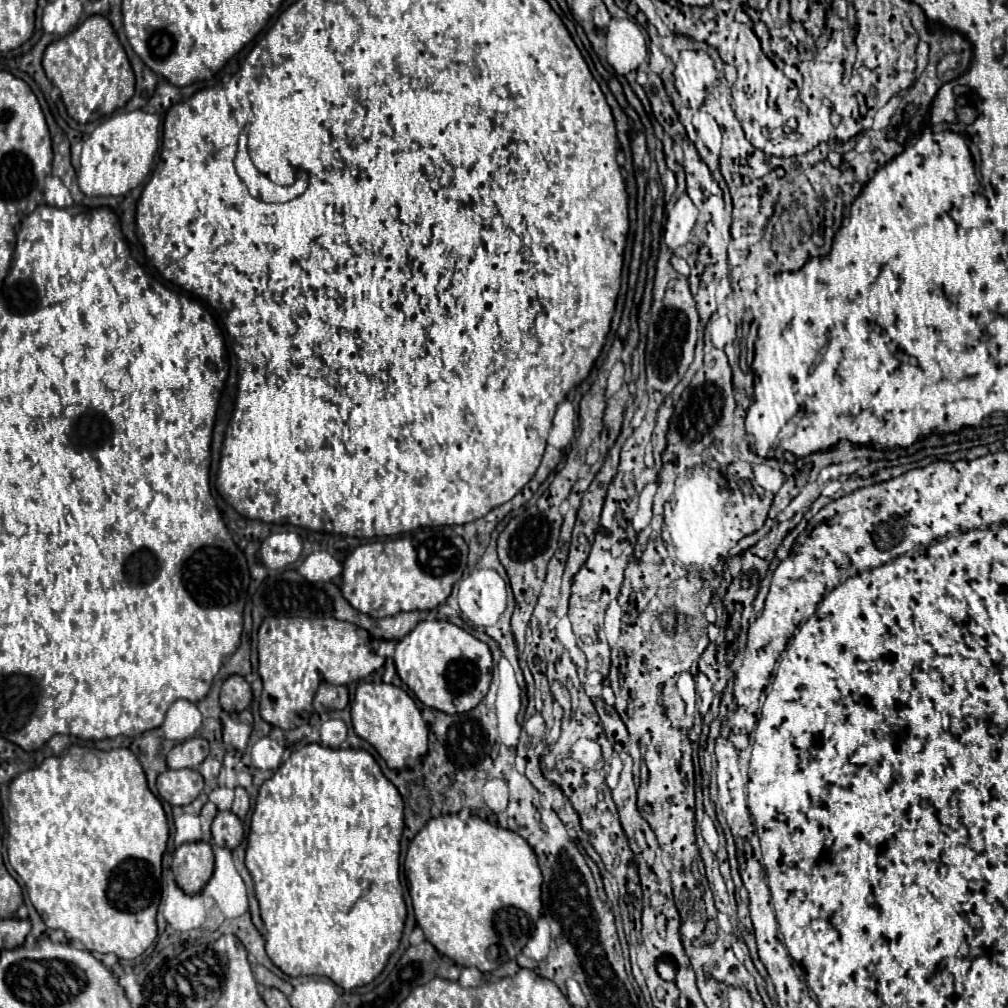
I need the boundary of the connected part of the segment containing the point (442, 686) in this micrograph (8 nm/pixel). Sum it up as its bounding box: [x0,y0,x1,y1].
[394,620,493,714]

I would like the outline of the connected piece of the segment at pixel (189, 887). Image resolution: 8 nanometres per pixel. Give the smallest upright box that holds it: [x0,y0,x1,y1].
[172,842,214,894]

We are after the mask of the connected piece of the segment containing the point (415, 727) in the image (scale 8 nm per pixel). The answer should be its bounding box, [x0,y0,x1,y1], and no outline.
[352,682,428,770]

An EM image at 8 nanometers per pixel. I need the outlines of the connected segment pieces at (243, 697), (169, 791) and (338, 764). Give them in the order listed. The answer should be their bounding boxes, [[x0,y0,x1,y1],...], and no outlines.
[[220,676,252,712],[156,770,204,806],[246,744,406,990]]

